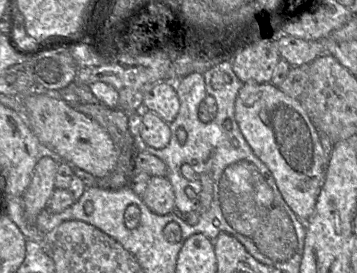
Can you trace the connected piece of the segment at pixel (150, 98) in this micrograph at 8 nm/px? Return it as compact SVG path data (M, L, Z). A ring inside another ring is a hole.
M156 83L143 97L143 108L157 114L168 124L175 119L179 107L177 92L167 83Z

